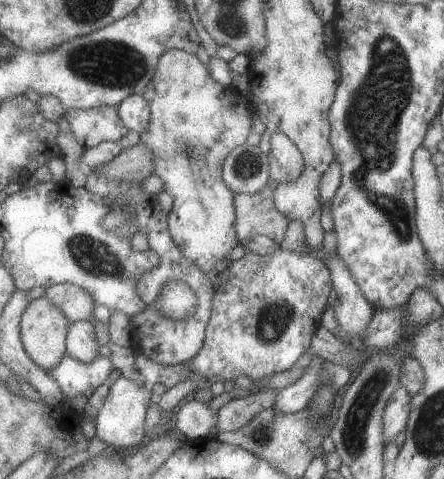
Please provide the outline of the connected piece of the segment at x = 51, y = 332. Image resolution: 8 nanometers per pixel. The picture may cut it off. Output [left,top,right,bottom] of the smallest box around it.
[21,295,70,370]

